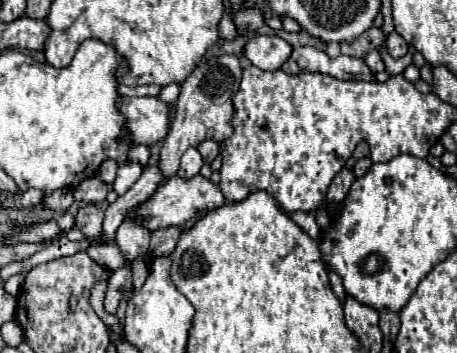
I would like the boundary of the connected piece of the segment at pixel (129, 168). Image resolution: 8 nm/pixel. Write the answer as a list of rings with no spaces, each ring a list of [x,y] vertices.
[[[130,162],[126,166],[120,166],[118,174],[116,174],[116,180],[114,180],[114,192],[118,196],[126,194],[134,186],[134,182],[140,178],[142,170],[144,170],[144,166],[138,164],[138,162]]]

